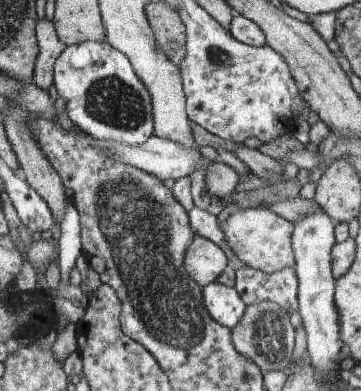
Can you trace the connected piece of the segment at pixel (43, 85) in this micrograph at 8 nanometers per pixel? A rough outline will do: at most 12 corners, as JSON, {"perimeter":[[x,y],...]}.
{"perimeter":[[38,19],[40,45],[34,85],[46,91],[52,85],[54,63],[66,46],[56,25]]}

